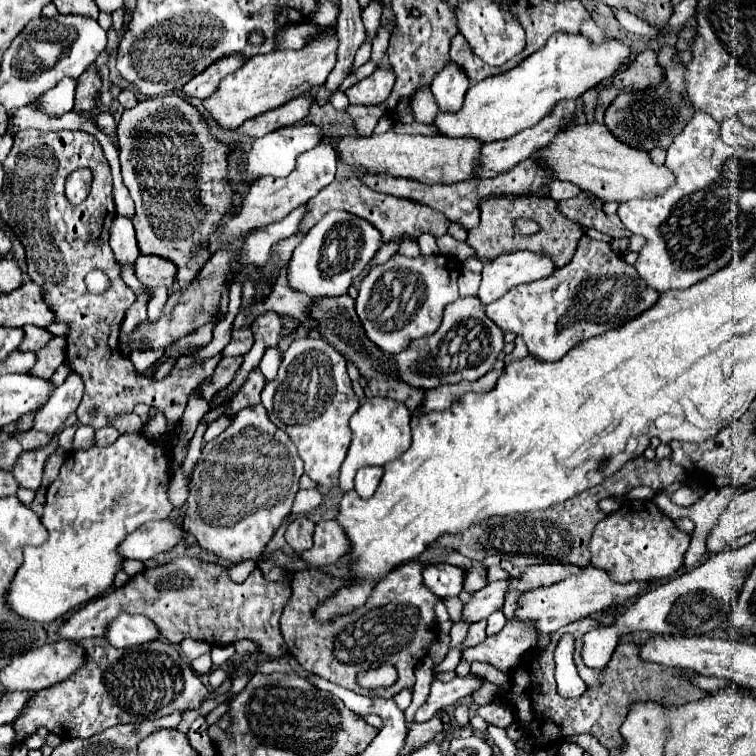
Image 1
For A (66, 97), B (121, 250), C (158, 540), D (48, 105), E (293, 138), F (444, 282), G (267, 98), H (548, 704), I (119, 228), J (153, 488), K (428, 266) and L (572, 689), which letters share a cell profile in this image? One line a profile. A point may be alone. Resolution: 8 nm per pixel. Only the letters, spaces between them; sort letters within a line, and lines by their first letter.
A D
B I
C
E
F K
G
H
J
L

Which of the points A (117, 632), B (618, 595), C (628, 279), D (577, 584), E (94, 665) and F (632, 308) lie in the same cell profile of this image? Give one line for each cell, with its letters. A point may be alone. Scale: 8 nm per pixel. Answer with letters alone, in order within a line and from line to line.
A
B D
C F
E

